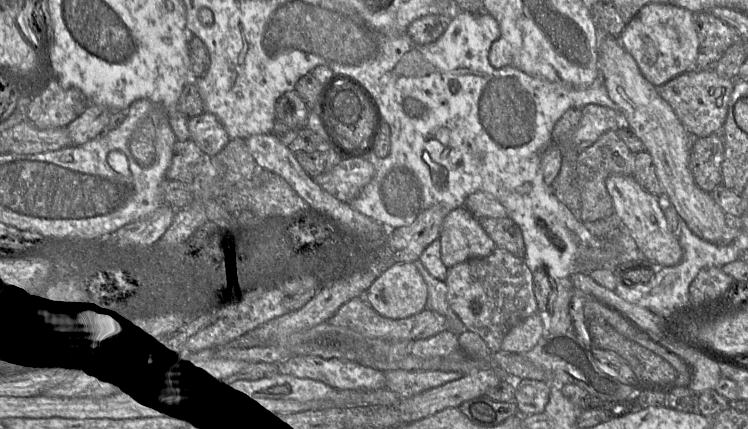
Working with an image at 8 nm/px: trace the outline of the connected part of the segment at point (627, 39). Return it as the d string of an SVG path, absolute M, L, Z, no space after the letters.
M669 2L644 6L626 23L618 39L624 49L635 59L644 77L656 87L689 71L700 51L694 26L694 13Z

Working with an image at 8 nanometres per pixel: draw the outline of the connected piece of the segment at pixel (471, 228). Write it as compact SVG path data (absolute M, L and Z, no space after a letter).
M464 207L447 213L439 240L441 260L447 269L469 259L488 256L496 248L478 219Z

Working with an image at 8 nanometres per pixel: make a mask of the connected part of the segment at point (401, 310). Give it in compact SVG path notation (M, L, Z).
M401 262L388 267L365 292L367 303L381 316L403 319L426 309L428 288L414 262Z

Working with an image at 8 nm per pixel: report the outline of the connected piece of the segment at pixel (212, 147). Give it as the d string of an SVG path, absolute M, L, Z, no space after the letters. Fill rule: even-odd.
M204 111L188 120L190 138L208 157L218 154L229 142L229 135L214 114Z

